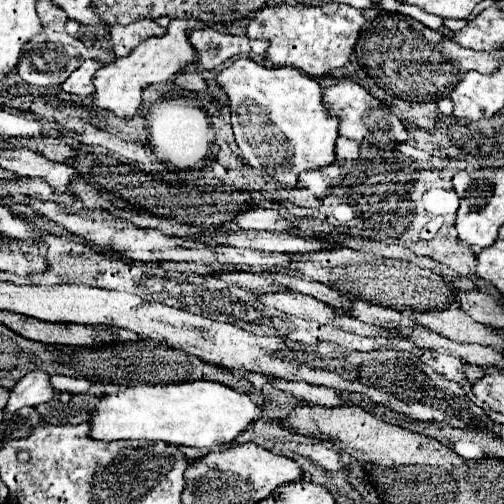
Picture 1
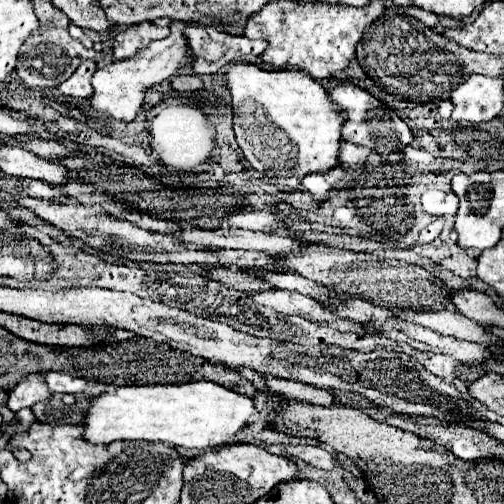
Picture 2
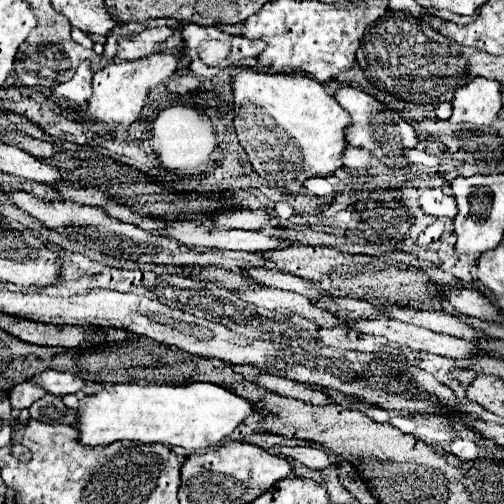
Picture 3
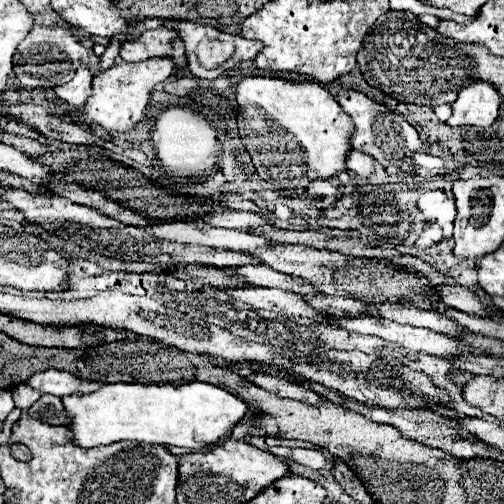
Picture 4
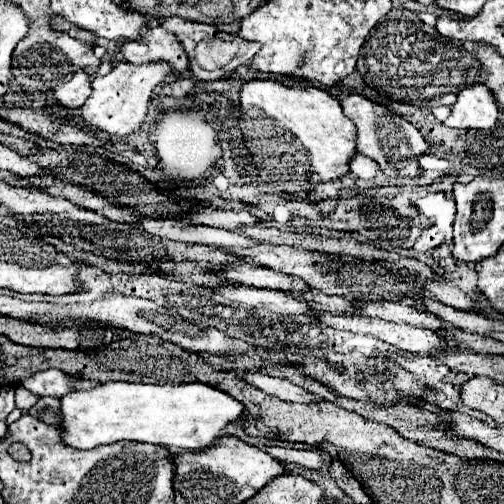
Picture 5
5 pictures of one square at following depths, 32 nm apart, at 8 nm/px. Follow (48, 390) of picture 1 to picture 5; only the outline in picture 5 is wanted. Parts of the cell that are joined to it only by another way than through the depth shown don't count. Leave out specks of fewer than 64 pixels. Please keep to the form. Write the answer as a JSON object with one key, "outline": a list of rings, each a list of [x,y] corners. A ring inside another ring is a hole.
{"outline":[[[16,386],[16,408],[20,408],[22,412],[28,412],[28,410],[36,404],[38,398],[40,398],[40,396],[32,394],[28,388]]]}

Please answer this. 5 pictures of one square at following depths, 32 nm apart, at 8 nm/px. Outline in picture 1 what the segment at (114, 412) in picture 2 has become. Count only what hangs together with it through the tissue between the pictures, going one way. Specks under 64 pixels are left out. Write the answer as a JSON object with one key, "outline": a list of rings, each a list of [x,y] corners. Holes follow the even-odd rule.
{"outline":[[[180,382],[180,384],[156,384],[156,386],[130,386],[116,394],[102,396],[96,412],[90,418],[90,436],[96,440],[162,440],[174,446],[218,446],[230,444],[238,434],[248,430],[258,418],[264,416],[264,408],[256,404],[248,394],[220,382]]]}

